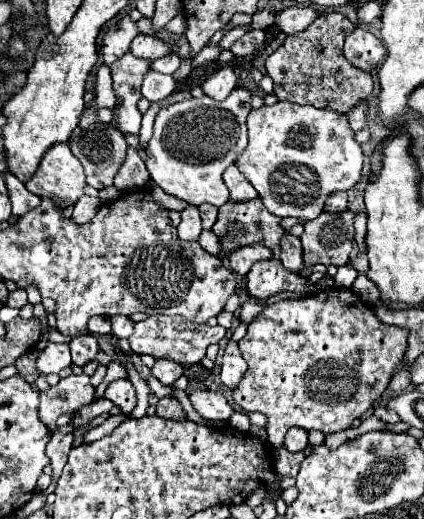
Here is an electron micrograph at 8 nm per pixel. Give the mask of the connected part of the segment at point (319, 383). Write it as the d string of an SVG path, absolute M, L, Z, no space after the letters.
M335 287L299 299L277 301L249 323L245 337L239 341L249 369L233 389L233 401L243 411L259 411L267 417L267 441L275 449L283 447L283 437L291 427L317 429L325 435L343 431L351 427L357 417L365 415L385 393L395 367L405 355L407 335L407 329L379 321L375 311L351 289Z

